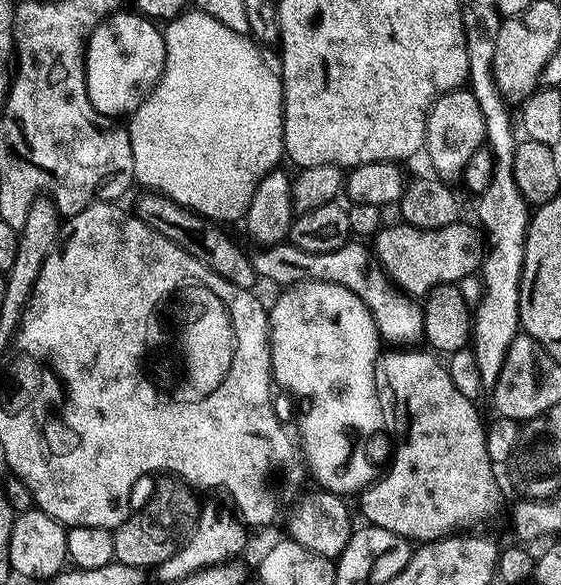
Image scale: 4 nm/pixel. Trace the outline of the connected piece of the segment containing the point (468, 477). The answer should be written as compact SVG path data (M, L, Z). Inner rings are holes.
M419 349L388 350L391 352L388 355L386 352L381 359L381 375L382 378L384 375L385 378L391 379L389 383L391 395L399 391L398 397L394 398L395 403L401 399L411 399L415 391L419 391L419 399L427 395L427 403L419 403L419 411L427 411L427 415L415 415L415 419L419 419L419 427L406 424L405 433L415 435L415 439L408 439L403 435L401 441L406 443L407 447L415 443L415 451L401 451L395 447L393 462L390 464L391 472L389 467L382 478L362 492L363 515L370 526L389 529L408 541L444 540L455 532L470 532L470 527L493 518L499 511L499 487L495 484L496 468L485 445L487 436L485 419L479 416L479 411L471 404L470 397L447 376L446 369L435 360L438 358L434 354L426 350L423 350L424 352L415 350ZM423 427L435 427L435 435L439 435L439 431L451 431L451 435L447 435L447 451L439 447L439 439L427 439L427 451L423 451ZM423 503L447 503L447 507L423 507Z

